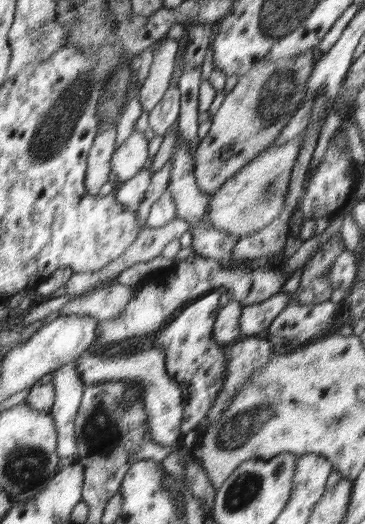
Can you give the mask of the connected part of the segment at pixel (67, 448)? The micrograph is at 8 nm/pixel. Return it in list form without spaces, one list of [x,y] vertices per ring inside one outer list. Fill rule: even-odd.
[[[72,362],[64,364],[53,372],[55,399],[49,413],[58,432],[56,452],[62,459],[75,458],[77,452],[74,420],[76,420],[85,384],[76,368],[78,368],[76,363]]]

